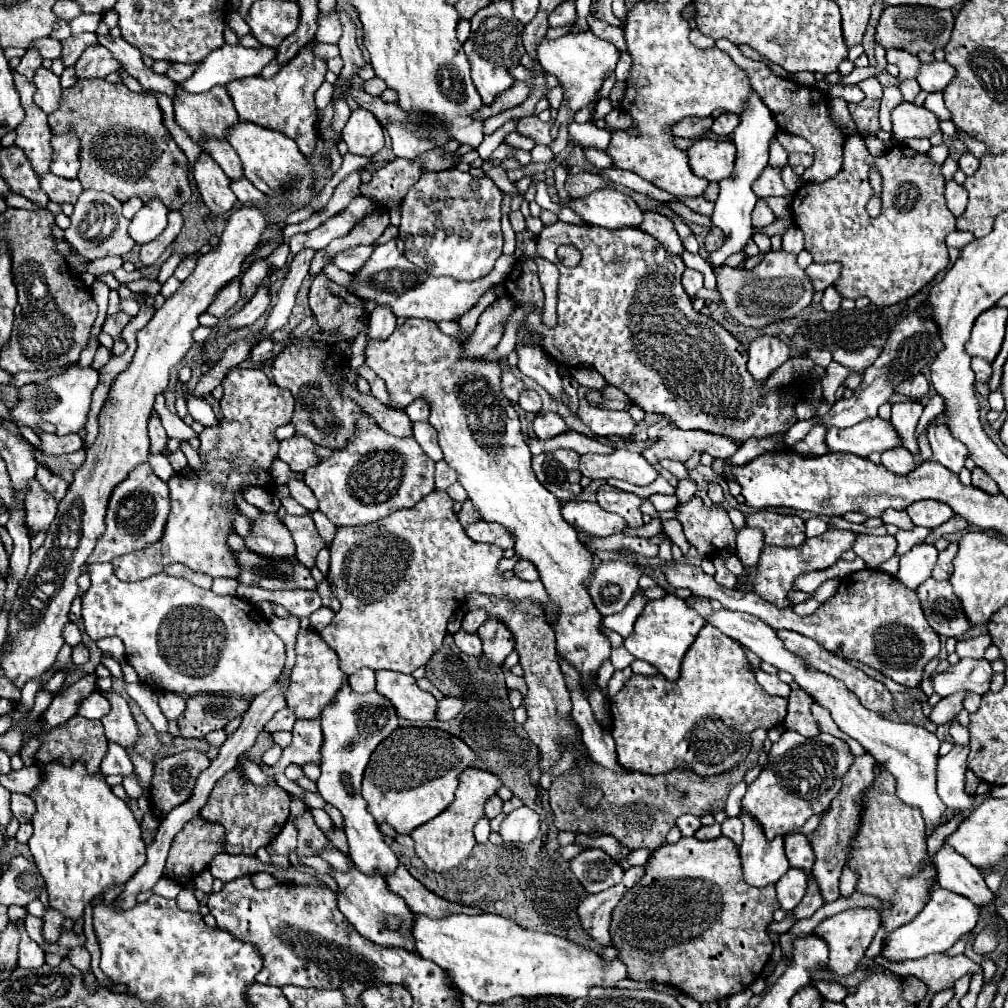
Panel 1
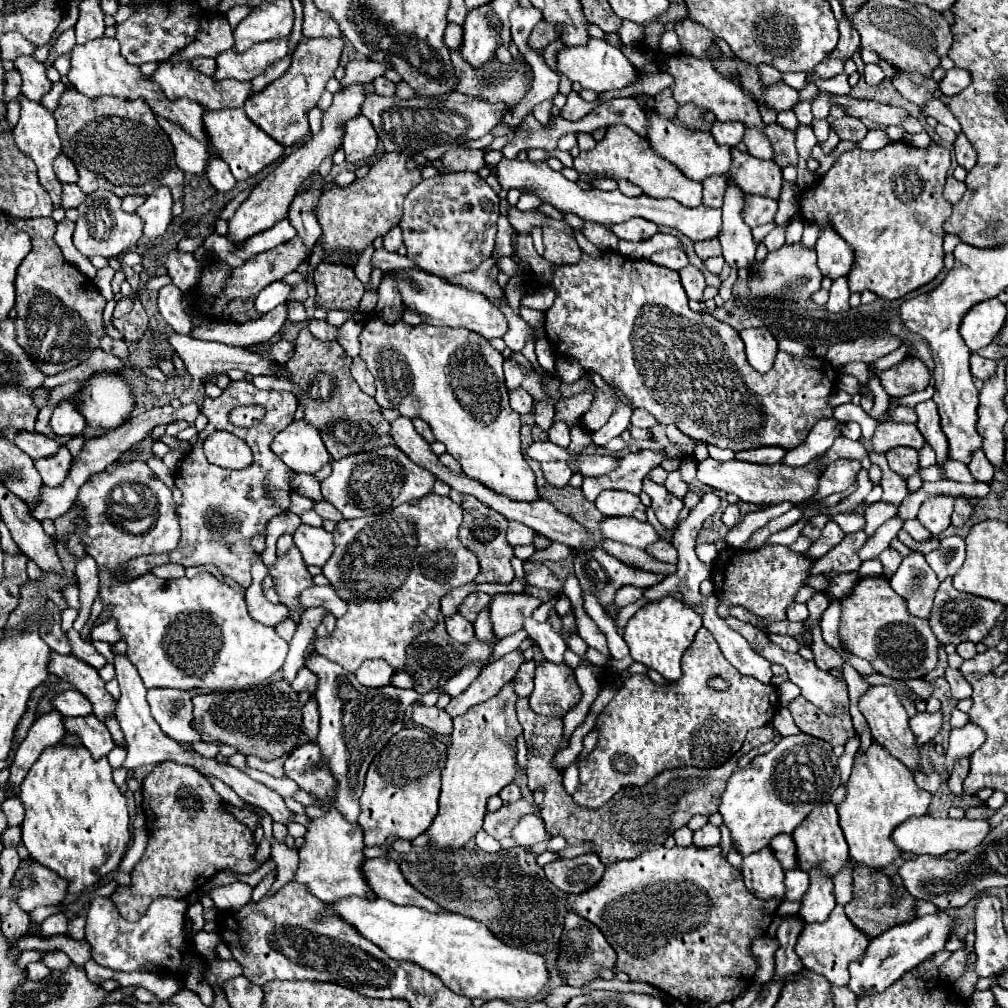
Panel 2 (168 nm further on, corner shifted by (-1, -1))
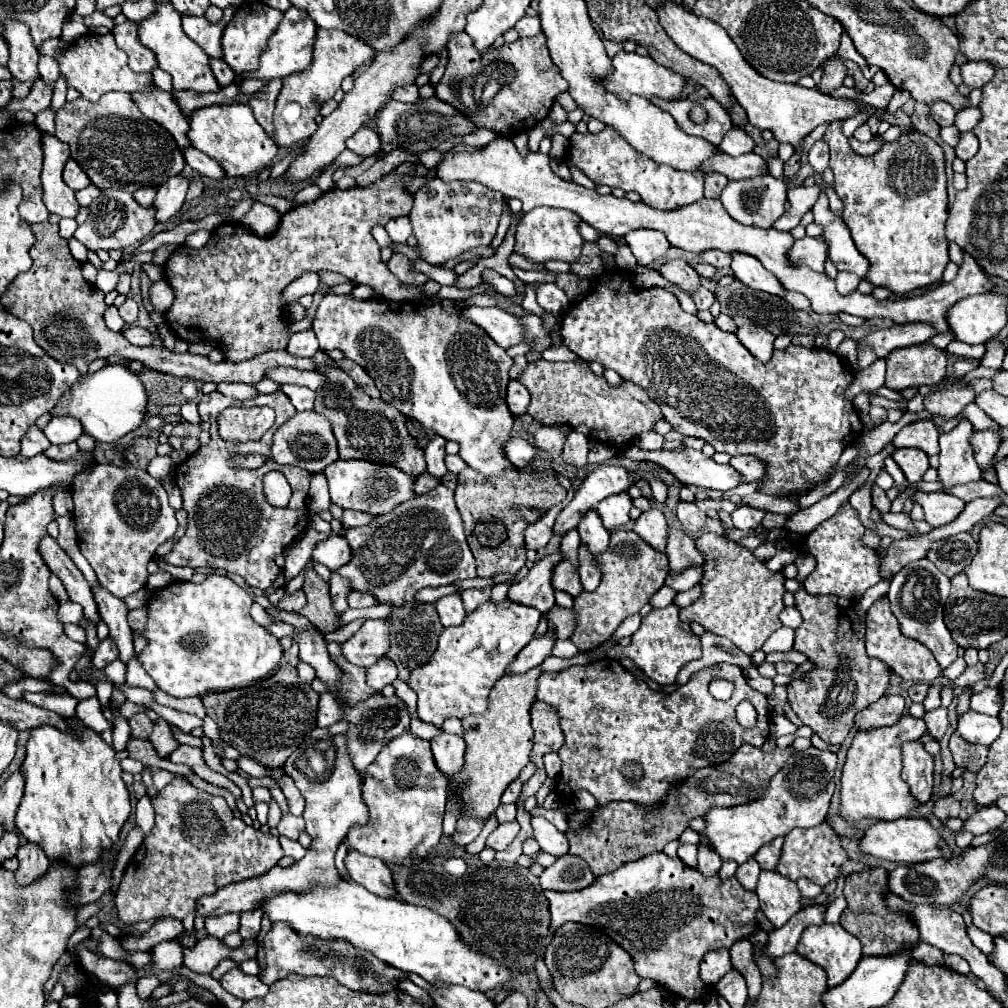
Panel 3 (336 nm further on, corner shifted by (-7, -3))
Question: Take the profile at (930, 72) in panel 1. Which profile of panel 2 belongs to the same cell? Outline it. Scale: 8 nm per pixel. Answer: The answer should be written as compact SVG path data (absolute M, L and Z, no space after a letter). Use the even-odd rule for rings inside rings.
M951 68L947 70L945 78L939 82L939 90L945 94L945 96L953 96L953 94L959 94L961 90L965 90L971 82L971 74L963 68Z

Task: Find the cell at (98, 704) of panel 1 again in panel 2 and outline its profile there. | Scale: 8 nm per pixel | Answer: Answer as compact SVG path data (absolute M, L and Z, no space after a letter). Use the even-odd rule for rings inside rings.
M63 690L59 692L53 700L51 700L51 706L61 712L63 716L87 716L93 712L91 708L91 702L87 702L87 698L79 692L79 690Z

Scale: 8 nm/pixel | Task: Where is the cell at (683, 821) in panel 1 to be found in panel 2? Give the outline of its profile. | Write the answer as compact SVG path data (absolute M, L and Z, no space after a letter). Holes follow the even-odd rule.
M683 826L683 828L679 828L679 830L675 830L675 832L673 832L673 838L675 838L677 846L691 846L693 832L691 832L687 826Z

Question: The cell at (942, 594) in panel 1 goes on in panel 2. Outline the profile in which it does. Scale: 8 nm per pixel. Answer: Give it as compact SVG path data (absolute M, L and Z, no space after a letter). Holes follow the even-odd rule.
M945 578L937 590L929 622L931 622L931 630L935 632L935 636L941 644L955 644L957 646L967 640L977 644L991 632L991 628L995 626L997 618L1003 612L1005 612L1005 606L1001 606L999 602L989 602L987 598L977 598L975 594L959 592L953 588L951 578Z

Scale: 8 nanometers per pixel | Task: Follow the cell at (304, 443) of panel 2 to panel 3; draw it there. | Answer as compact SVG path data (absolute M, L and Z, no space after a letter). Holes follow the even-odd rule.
M297 412L291 420L287 420L273 436L273 448L271 448L273 460L279 464L299 466L311 474L323 472L329 464L333 464L337 456L337 444L335 436L331 432L331 424L327 418L319 416L317 412Z

